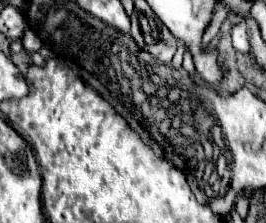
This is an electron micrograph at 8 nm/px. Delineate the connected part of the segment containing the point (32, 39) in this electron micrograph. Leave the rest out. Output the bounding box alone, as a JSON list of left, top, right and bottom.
[22,28,40,52]

